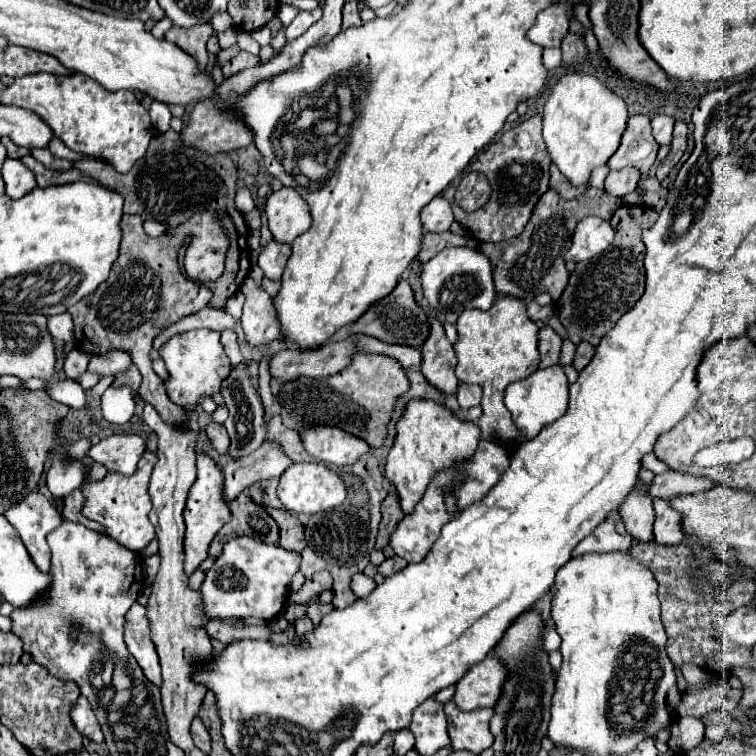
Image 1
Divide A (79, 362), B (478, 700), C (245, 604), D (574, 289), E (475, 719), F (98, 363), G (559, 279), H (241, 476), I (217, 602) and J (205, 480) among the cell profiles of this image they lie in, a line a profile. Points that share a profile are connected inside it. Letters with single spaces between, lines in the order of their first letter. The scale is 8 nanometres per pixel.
A
B
C I
D
E
F
G
H
J

